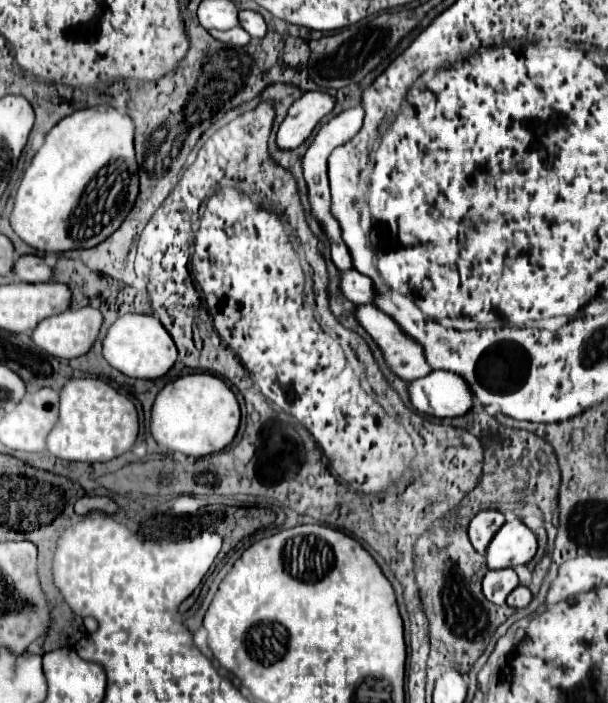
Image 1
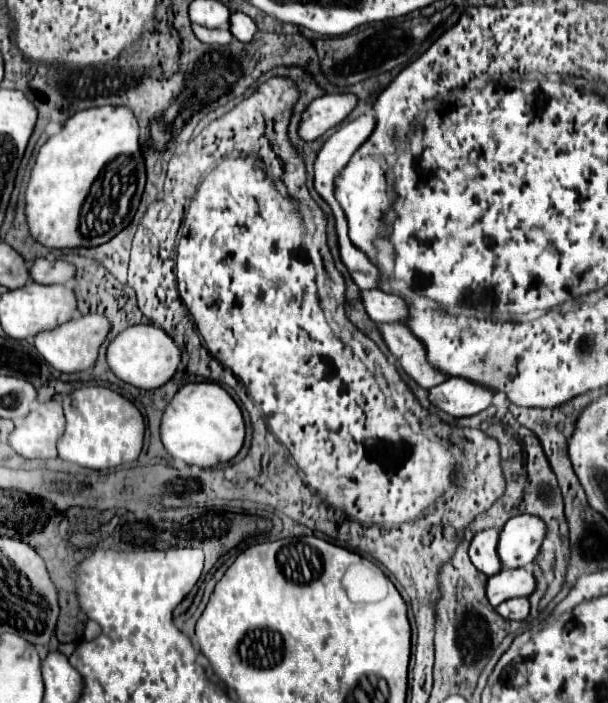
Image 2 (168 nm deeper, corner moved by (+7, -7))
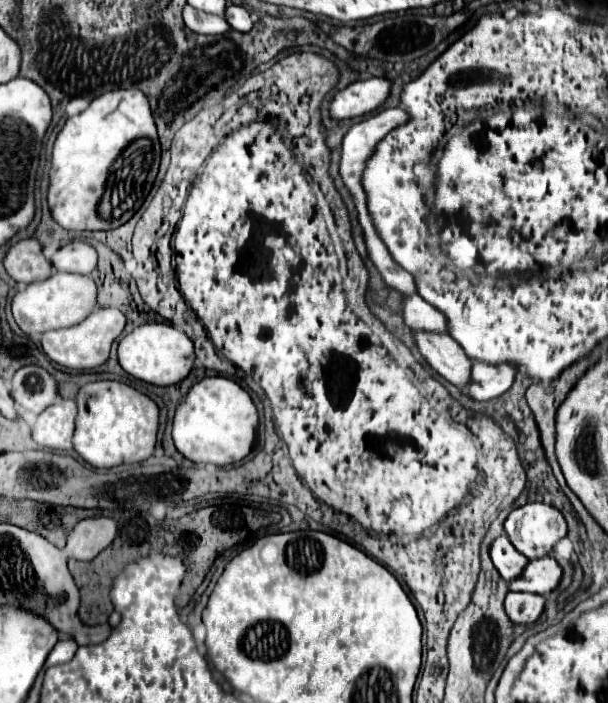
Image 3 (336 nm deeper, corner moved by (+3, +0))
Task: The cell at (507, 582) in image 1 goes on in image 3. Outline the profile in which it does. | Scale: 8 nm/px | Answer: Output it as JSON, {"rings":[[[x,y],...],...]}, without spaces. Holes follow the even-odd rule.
{"rings":[[[547,555],[543,559],[529,561],[529,565],[521,573],[521,577],[517,577],[509,583],[509,589],[511,591],[527,591],[527,593],[547,595],[559,585],[561,575],[563,575],[561,565],[555,561],[555,557]]]}

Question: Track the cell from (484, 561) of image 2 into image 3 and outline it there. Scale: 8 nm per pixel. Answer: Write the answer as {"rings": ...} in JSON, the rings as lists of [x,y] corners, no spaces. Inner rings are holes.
{"rings":[[[505,535],[493,541],[491,559],[505,581],[513,581],[517,575],[521,575],[525,565],[529,563],[529,559],[519,555],[517,549],[511,545],[511,541]]]}

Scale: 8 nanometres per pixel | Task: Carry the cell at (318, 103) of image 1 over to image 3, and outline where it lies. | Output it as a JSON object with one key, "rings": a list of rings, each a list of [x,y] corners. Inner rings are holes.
{"rings":[[[371,77],[355,81],[347,89],[339,91],[331,103],[331,115],[337,119],[351,119],[379,109],[389,97],[391,81],[383,77]]]}

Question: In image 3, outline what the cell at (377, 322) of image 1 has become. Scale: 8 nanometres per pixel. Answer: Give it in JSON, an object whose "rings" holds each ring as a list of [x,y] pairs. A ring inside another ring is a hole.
{"rings":[[[413,331],[413,335],[421,355],[441,377],[455,387],[463,387],[471,381],[473,361],[459,349],[459,343],[453,337],[427,331]]]}

